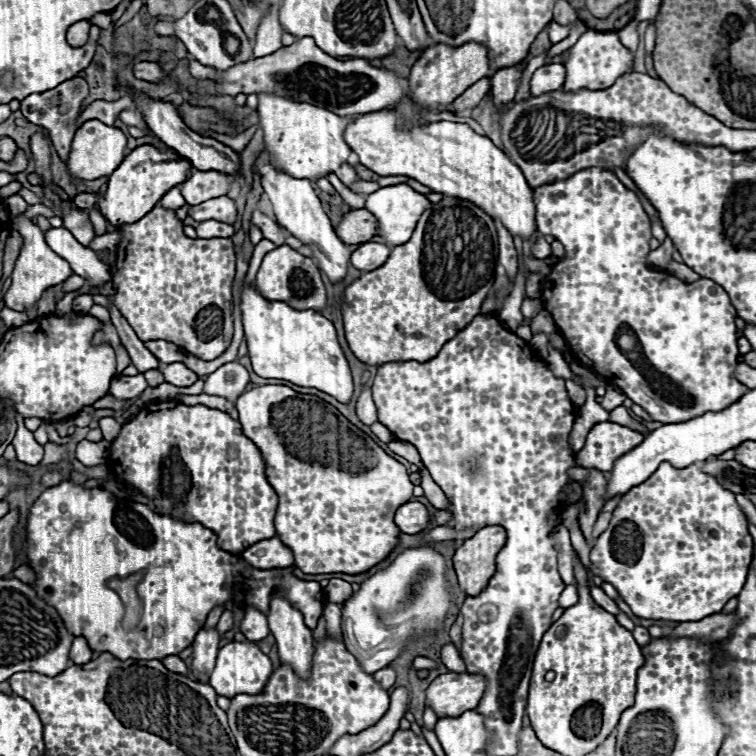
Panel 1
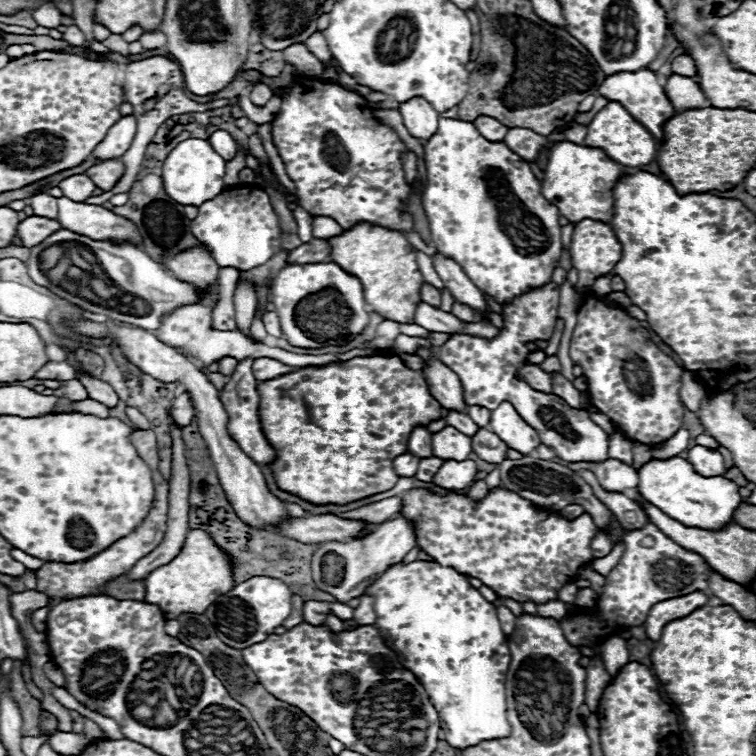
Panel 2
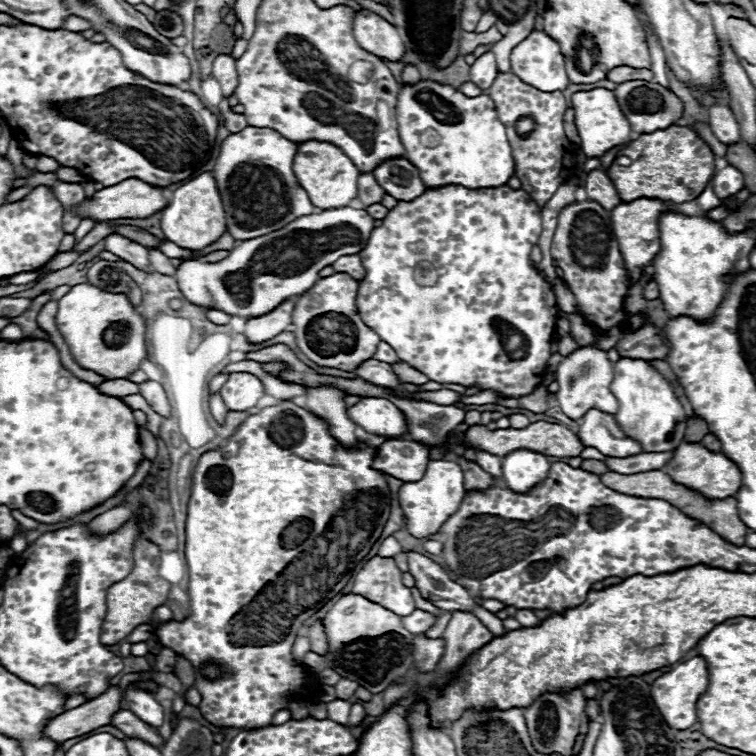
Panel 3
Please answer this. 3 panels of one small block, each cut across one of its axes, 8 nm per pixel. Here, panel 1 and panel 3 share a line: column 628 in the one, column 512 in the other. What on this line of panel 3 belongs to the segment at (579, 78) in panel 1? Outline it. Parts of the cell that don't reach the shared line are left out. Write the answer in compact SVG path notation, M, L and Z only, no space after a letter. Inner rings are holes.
M534 30L526 40L522 40L512 50L510 62L512 72L538 90L562 92L570 84L560 44L544 30Z

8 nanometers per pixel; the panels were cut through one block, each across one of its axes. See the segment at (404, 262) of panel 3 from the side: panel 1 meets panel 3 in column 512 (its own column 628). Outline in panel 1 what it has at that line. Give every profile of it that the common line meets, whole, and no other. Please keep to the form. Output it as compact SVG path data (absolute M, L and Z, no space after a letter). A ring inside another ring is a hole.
M582 170L580 174L574 174L572 178L564 180L564 182L554 182L554 184L546 184L540 188L534 188L534 202L536 202L536 222L538 222L538 232L540 234L550 234L556 240L560 240L566 248L566 256L552 268L550 276L544 280L542 284L542 300L544 300L544 308L550 308L550 314L556 322L556 326L562 330L568 346L572 348L572 352L590 368L594 368L594 372L598 372L600 376L604 376L604 380L616 388L620 388L634 404L642 406L644 412L654 420L654 422L688 422L692 418L698 418L700 414L706 412L720 412L726 410L728 406L732 406L734 402L738 402L748 388L740 382L736 382L732 370L738 364L738 344L736 344L736 308L732 306L728 294L724 292L722 286L718 286L714 280L710 278L700 278L692 284L686 284L666 272L656 272L646 264L646 254L650 252L648 240L652 238L650 234L650 218L644 212L640 198L636 196L636 192L628 190L612 172L608 170Z

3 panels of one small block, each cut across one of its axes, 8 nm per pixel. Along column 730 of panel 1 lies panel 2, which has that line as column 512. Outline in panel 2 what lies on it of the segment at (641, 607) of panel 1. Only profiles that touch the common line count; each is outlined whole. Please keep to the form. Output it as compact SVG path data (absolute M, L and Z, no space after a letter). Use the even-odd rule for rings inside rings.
M412 488L410 494L404 496L402 514L414 520L418 546L426 554L430 554L438 564L452 566L458 572L472 578L480 578L482 584L490 586L498 596L508 596L516 602L534 600L536 604L542 604L546 600L558 598L558 590L564 584L574 582L576 570L582 564L590 564L594 560L590 542L596 536L598 528L592 516L582 514L570 522L560 518L558 514L534 506L530 500L524 500L516 492L504 488L488 492L488 496L482 502L472 502L468 496L458 494L434 496L422 488Z

